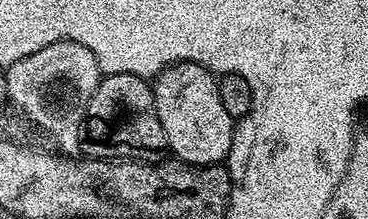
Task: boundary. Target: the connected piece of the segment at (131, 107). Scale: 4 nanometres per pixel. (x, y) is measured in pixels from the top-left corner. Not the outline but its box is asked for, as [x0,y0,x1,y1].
[82,73,165,159]

